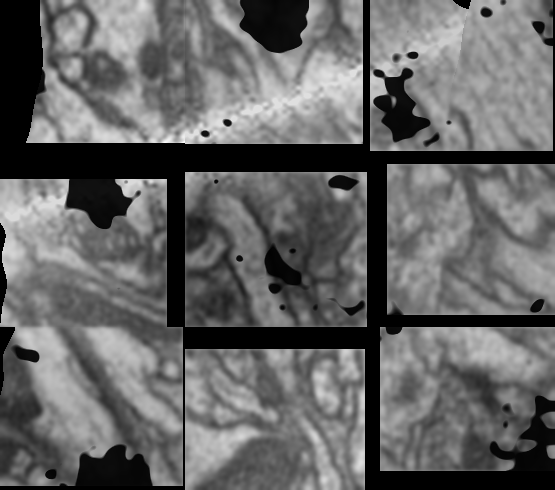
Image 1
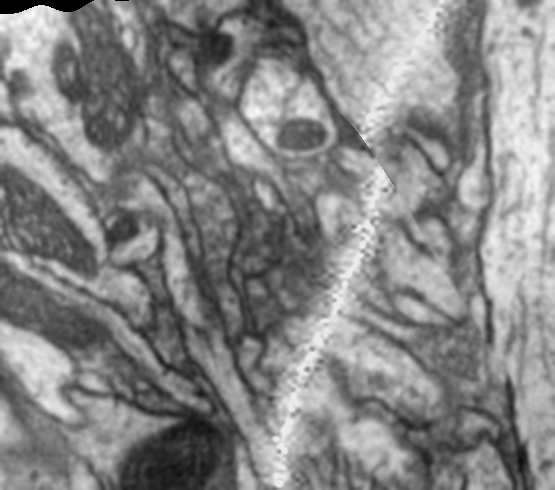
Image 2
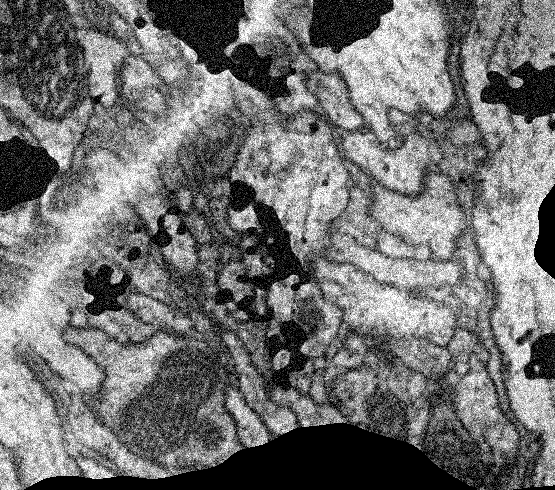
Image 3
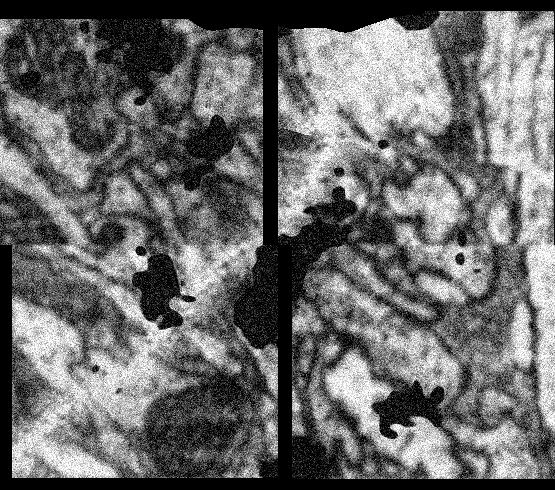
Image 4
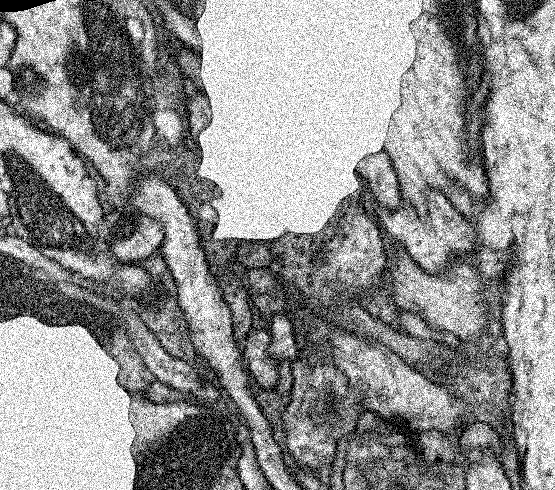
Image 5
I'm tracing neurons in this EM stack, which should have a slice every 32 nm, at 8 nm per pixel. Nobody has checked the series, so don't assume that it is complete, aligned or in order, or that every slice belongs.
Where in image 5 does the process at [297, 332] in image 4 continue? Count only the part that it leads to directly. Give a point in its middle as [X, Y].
[283, 348]

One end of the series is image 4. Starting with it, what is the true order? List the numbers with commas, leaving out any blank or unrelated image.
4, 2, 5, 1, 3

